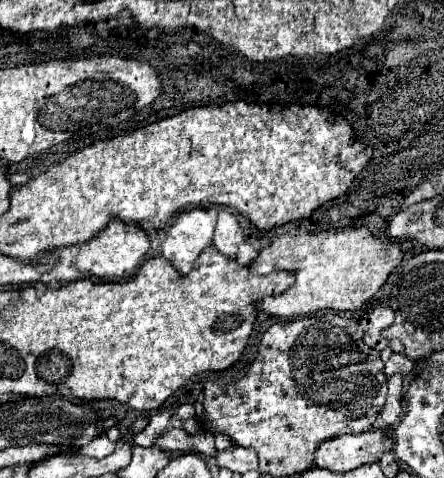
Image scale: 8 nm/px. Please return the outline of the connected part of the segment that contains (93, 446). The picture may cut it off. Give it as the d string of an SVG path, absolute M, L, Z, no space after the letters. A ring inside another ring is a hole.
M100 436L100 438L96 438L94 442L90 442L88 446L80 448L80 452L82 452L82 454L86 454L86 456L92 456L92 458L104 458L104 456L112 454L116 446L118 446L116 442L108 440L106 436Z

